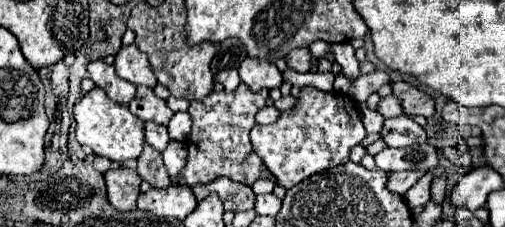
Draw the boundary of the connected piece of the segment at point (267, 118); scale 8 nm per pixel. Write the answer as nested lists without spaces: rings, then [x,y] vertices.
[[[264,107],[264,109],[260,109],[258,115],[256,115],[256,123],[268,125],[268,123],[274,123],[278,117],[280,117],[280,111],[278,111],[276,107]]]

